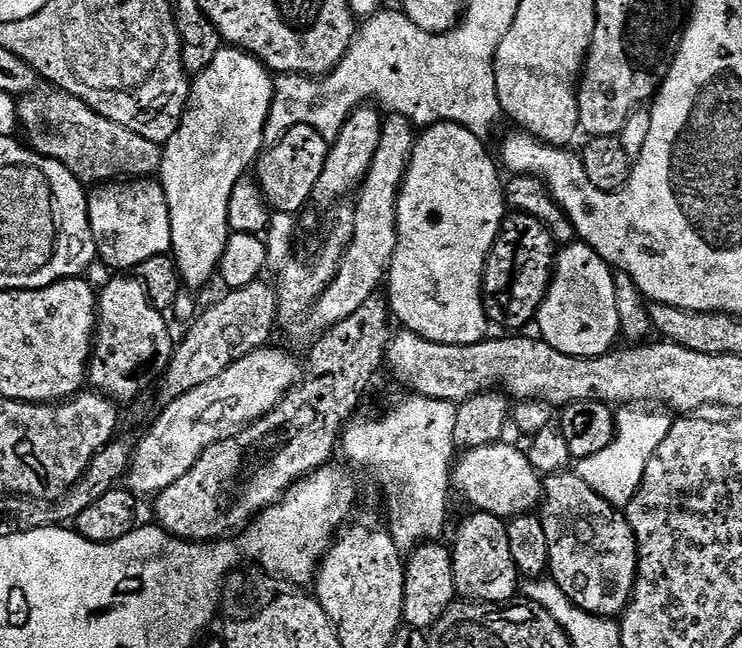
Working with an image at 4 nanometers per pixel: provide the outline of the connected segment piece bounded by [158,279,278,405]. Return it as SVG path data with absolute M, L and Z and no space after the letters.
M258 279L250 286L225 291L225 296L217 304L210 305L181 340L179 337L164 375L158 381L161 405L174 402L182 398L182 394L190 394L190 390L218 378L218 374L238 362L238 358L246 358L246 354L265 347L271 341L268 339L272 331L278 328L278 298L275 287L264 283L263 279Z

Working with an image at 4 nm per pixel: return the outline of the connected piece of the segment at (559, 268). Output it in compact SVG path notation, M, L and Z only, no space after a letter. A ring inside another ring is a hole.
M573 242L559 249L556 266L552 274L552 284L538 313L539 335L554 350L571 356L603 356L613 351L615 340L620 336L618 306L614 306L613 269L583 242Z

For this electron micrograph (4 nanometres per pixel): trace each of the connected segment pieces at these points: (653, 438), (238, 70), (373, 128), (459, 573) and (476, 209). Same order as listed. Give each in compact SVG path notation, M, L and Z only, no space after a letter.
M624 406L615 413L615 418L616 436L610 442L610 446L606 446L604 450L598 450L598 454L590 454L590 458L575 461L574 471L577 476L582 478L582 482L586 482L586 486L590 486L590 490L594 490L602 498L606 498L606 502L610 502L614 507L624 510L634 498L634 494L642 482L642 474L646 474L646 462L650 462L654 450L658 450L658 446L662 446L662 438L666 438L666 434L670 434L673 417L667 411L653 410L648 406Z
M220 47L218 54L214 54L214 62L210 62L210 66L191 81L188 106L180 119L178 130L174 130L174 134L162 146L158 179L164 187L170 210L171 255L176 261L181 281L187 287L189 284L192 288L200 288L217 275L230 235L230 190L234 190L234 182L238 182L238 178L242 178L255 165L265 147L264 127L272 105L273 83L273 73L265 68L258 57L251 56L241 48Z
M376 106L355 108L350 118L346 118L342 130L336 135L336 139L331 141L328 149L326 166L322 166L322 174L314 189L315 203L331 205L333 202L343 201L348 195L351 197L359 189L364 183L364 175L368 172L370 162L374 162L383 125L384 116Z
M473 511L471 515L461 522L456 541L450 544L456 595L478 604L507 604L518 592L518 573L510 554L507 523L494 514Z
M431 124L417 135L416 145L412 148L412 161L408 164L408 173L404 176L404 184L400 188L400 197L396 207L396 230L400 235L392 265L388 267L386 277L386 299L391 315L401 320L403 327L410 332L417 332L422 338L439 344L476 344L489 335L490 325L488 316L484 313L484 270L488 266L488 256L500 233L500 223L506 215L506 201L504 198L504 184L500 180L501 169L497 161L484 149L485 141L481 137L470 134L457 124Z

